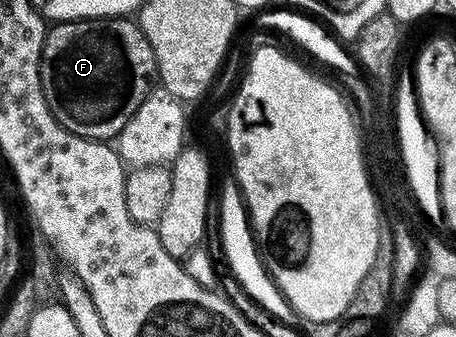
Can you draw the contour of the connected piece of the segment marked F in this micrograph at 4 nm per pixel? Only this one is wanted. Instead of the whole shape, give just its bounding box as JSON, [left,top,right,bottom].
[41,16,157,141]

